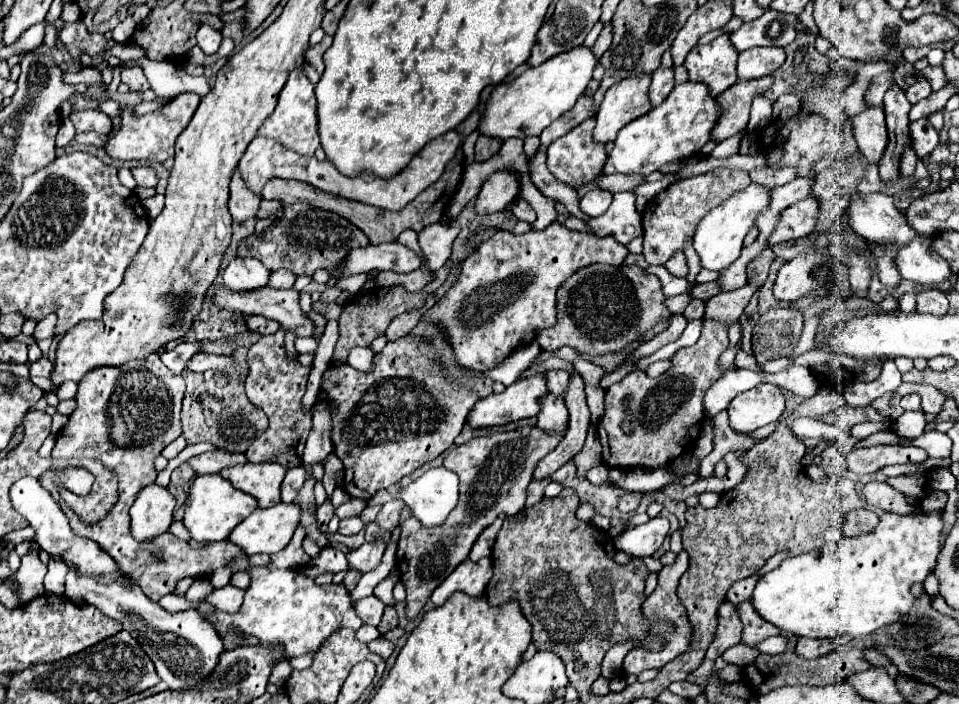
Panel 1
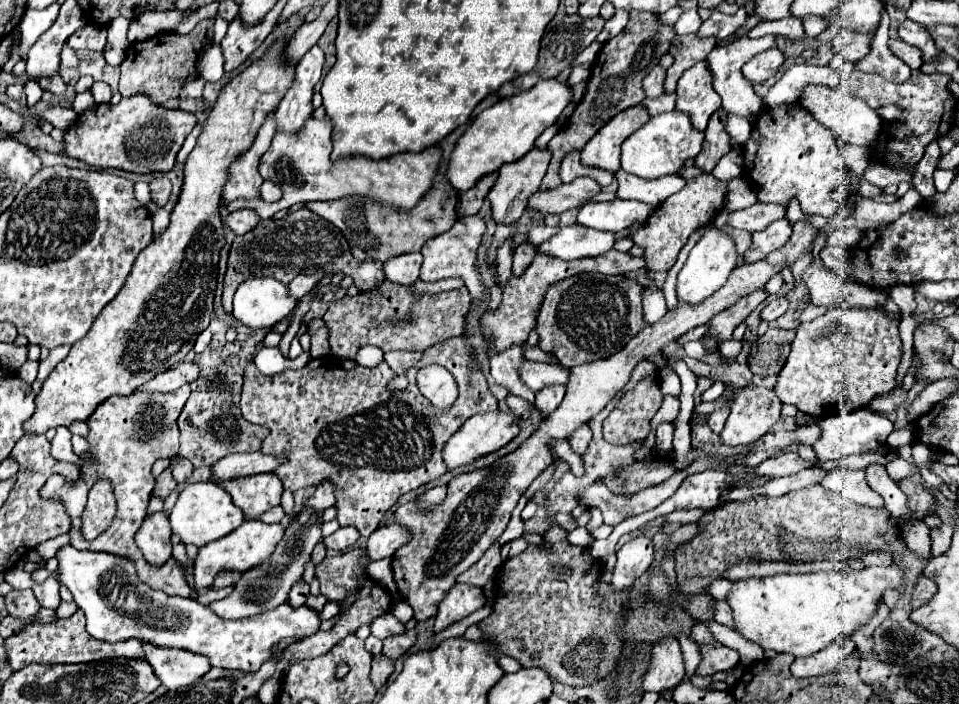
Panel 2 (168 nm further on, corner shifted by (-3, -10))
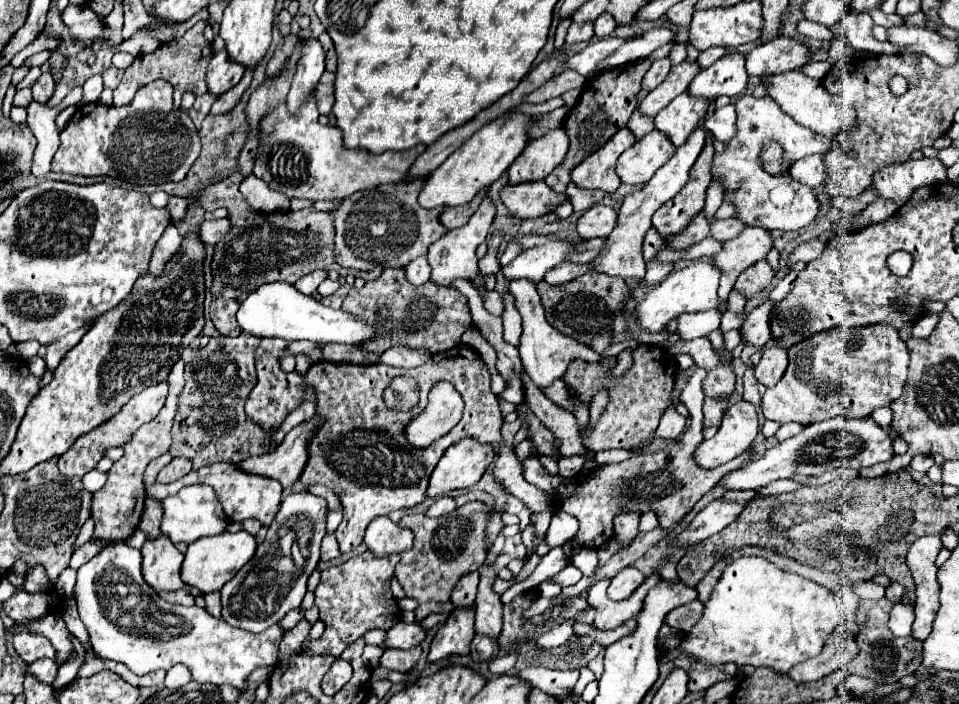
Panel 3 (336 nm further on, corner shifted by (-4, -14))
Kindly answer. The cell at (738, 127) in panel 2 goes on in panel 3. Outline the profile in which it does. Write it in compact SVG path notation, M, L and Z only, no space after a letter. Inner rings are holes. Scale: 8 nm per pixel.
M734 104L716 108L706 120L704 120L704 128L708 132L712 132L720 142L728 142L728 138L736 132L736 112L734 112Z

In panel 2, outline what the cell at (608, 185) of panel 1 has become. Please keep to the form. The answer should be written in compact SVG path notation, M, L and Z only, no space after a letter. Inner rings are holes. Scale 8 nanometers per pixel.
M575 178L571 184L561 184L557 190L535 192L529 198L529 208L535 208L543 214L561 214L589 202L601 192L601 186L591 178Z

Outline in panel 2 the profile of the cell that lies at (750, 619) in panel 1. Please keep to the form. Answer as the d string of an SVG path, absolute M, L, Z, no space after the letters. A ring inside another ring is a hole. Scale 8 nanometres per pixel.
M717 600L717 604L715 604L715 622L737 630L733 626L733 610L729 610L729 604L725 600Z

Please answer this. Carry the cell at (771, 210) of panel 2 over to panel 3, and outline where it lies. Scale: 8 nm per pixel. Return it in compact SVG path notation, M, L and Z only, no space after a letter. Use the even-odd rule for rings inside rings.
M726 218L726 220L714 220L710 222L710 236L714 240L730 240L730 238L736 238L740 232L742 232L744 224L738 220L738 218Z

